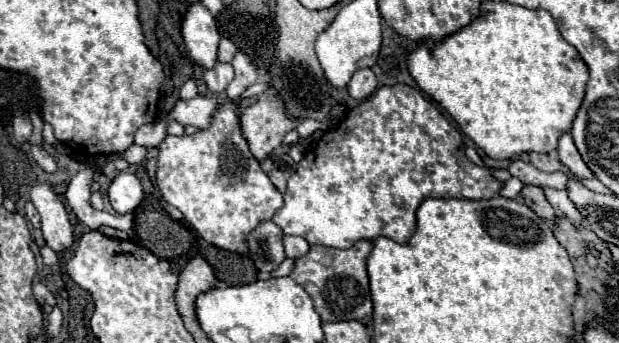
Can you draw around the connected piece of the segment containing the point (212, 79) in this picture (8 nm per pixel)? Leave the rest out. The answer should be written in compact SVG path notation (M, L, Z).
M216 64L216 68L206 70L206 74L204 74L206 86L214 94L224 92L226 86L232 82L232 78L234 78L234 72L232 72L232 66L230 64Z

